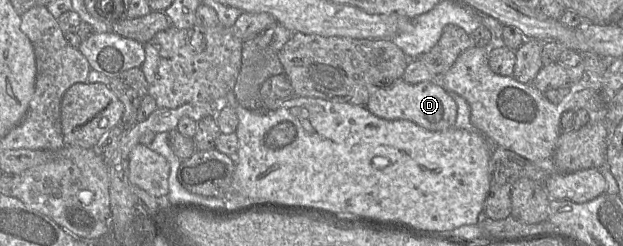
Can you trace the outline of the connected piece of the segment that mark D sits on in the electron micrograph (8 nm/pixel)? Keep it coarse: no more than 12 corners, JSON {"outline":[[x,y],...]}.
{"outline":[[438,80],[377,88],[366,108],[429,131],[455,128],[457,104]]}

